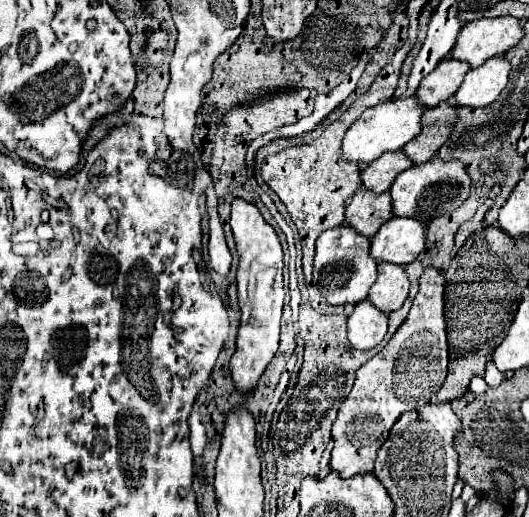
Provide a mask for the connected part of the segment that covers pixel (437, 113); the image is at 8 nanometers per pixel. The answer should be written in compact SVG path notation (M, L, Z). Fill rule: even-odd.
M443 101L437 107L427 109L423 113L421 133L413 137L409 143L405 143L403 153L409 155L409 159L415 165L429 161L435 155L435 151L441 147L441 143L445 143L445 139L449 137L449 131L453 129L455 121L457 113L451 101Z

